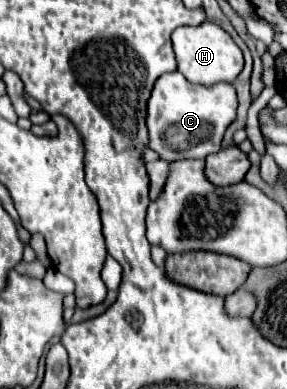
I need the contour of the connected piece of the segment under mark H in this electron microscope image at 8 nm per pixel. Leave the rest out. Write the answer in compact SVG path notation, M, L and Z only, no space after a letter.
M203 22L199 26L183 26L173 32L173 52L177 58L177 70L193 84L213 86L219 82L233 82L243 68L241 48L233 38L217 24Z

